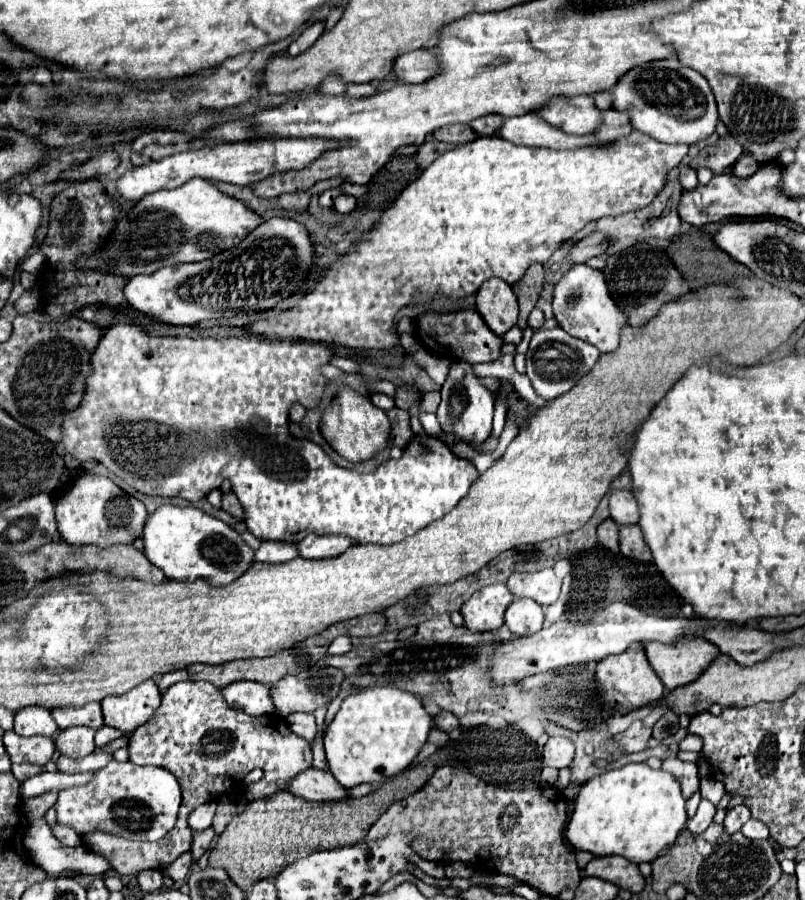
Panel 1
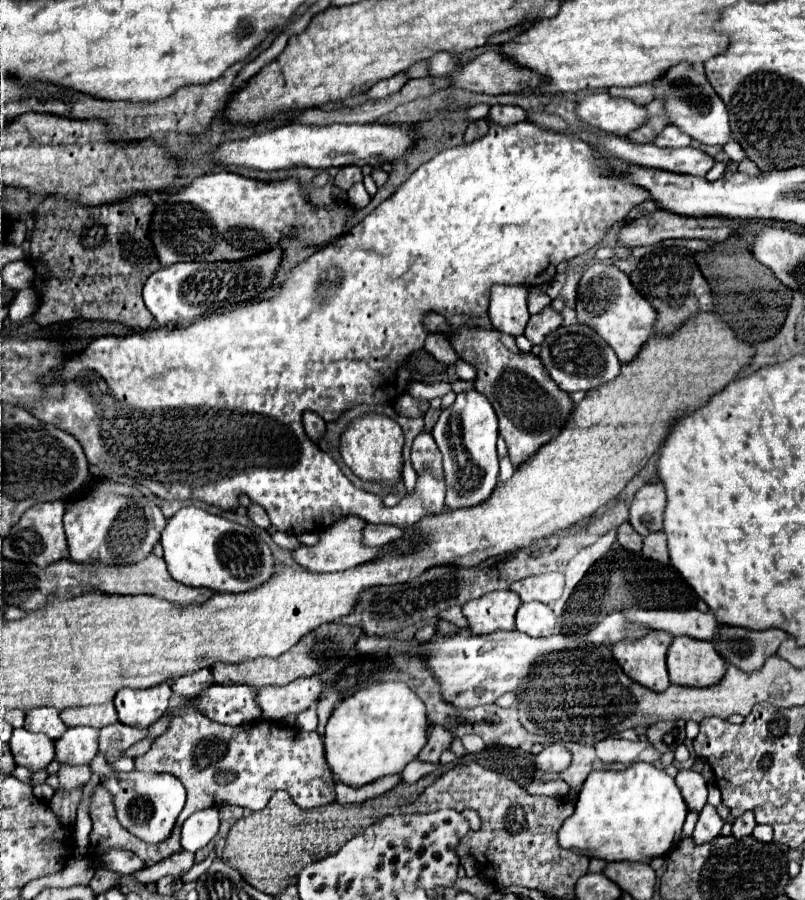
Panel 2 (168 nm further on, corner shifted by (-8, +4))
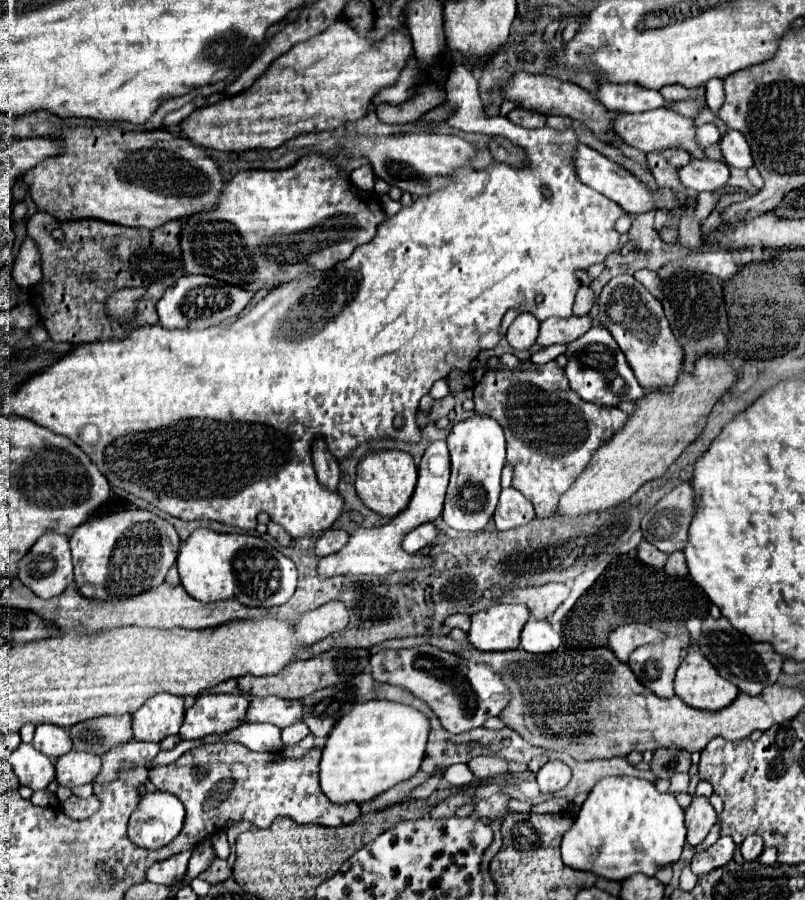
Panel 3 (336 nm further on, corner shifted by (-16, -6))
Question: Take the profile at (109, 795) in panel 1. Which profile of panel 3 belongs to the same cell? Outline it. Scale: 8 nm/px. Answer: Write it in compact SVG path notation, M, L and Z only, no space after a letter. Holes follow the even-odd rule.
M146 792L140 796L128 822L128 838L148 850L170 844L184 826L184 806L180 798L168 792Z

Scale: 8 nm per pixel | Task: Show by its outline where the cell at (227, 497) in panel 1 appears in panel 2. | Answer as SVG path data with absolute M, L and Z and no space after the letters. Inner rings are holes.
M252 504L252 506L248 508L248 518L250 518L256 526L260 526L260 528L264 528L264 530L270 528L270 518L268 518L268 514L264 512L264 508L260 508L258 504Z

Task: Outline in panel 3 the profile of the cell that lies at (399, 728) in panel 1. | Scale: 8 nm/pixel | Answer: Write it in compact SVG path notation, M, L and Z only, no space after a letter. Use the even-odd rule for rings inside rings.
M370 700L356 704L330 732L320 760L322 792L336 804L368 802L384 790L412 778L424 760L430 732L428 718L406 704Z

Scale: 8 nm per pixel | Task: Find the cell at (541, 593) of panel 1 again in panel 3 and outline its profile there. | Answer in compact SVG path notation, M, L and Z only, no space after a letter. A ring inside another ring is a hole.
M544 584L536 588L518 588L508 592L500 602L526 604L530 614L538 620L548 618L568 598L570 588L566 584Z

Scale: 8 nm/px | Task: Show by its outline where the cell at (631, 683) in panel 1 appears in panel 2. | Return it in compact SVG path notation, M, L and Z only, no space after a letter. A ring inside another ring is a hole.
M648 632L638 640L614 644L612 654L632 680L654 692L664 692L670 686L666 652L672 644L672 638L674 636L670 632Z

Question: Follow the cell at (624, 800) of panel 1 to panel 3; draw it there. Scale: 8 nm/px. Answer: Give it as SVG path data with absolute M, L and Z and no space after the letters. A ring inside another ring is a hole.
M608 776L608 778L602 778L602 780L592 788L592 792L588 794L586 802L582 804L582 808L580 808L580 812L578 812L578 818L576 818L574 826L564 834L564 838L562 838L562 860L564 860L566 866L578 868L578 870L590 870L590 872L594 872L596 876L604 876L604 878L608 878L608 880L626 880L628 876L638 874L638 872L642 872L642 874L646 874L646 876L654 876L660 868L678 862L684 844L686 844L684 810L680 808L680 804L678 804L678 800L676 800L674 794L670 794L670 792L658 792L656 786L654 786L654 782L644 780L644 778L634 778L634 776L618 776L618 778L614 778L614 776Z

